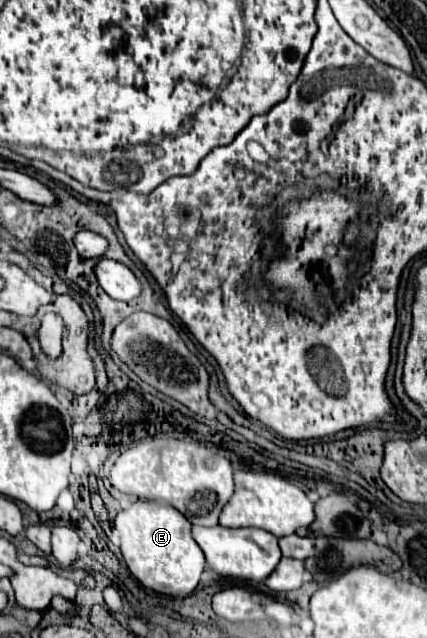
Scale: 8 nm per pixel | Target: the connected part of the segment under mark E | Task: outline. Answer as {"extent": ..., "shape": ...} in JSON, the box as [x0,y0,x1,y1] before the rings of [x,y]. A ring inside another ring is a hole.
{"extent":[114,500,206,596],"shape":[[[138,500],[130,508],[118,512],[114,526],[120,532],[120,550],[126,566],[144,588],[168,596],[188,596],[194,592],[200,582],[200,574],[206,568],[206,558],[192,538],[192,524],[174,506]]]}

